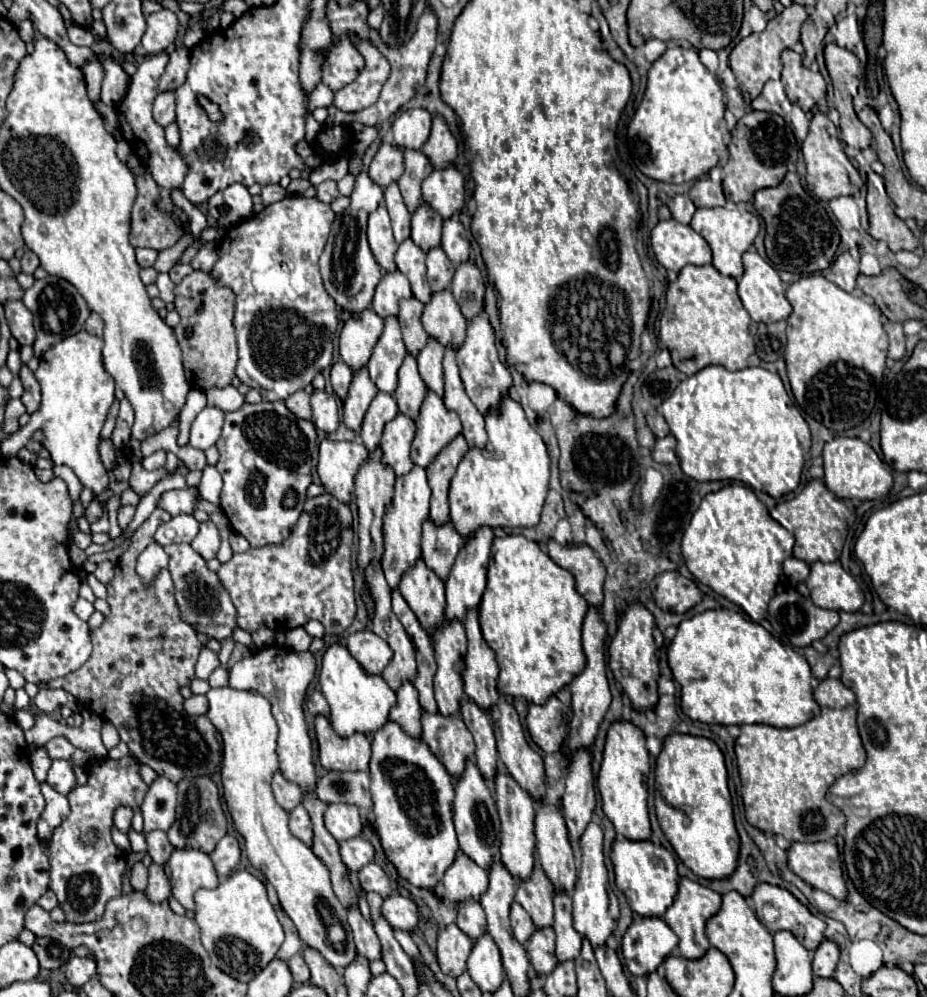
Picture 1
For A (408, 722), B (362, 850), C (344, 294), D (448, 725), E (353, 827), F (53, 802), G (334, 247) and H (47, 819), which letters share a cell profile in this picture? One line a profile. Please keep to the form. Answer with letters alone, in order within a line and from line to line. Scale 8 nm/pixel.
A
B
C G
D
E
F H

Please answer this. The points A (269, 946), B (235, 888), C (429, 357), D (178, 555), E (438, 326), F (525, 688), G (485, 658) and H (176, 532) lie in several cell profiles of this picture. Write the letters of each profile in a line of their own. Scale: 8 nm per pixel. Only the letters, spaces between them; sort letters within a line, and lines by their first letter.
A B
C
D
E
F
G
H

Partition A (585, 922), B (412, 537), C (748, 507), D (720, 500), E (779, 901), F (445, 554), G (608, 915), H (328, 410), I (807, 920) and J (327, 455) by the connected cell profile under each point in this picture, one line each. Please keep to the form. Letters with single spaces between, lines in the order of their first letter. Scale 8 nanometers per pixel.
A G
B
C D
E I
F
H
J

